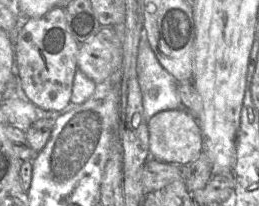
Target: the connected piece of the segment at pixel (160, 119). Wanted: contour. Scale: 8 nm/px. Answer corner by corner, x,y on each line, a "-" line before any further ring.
184,110
160,111
148,120
151,157
166,163
189,164
203,150
197,120

